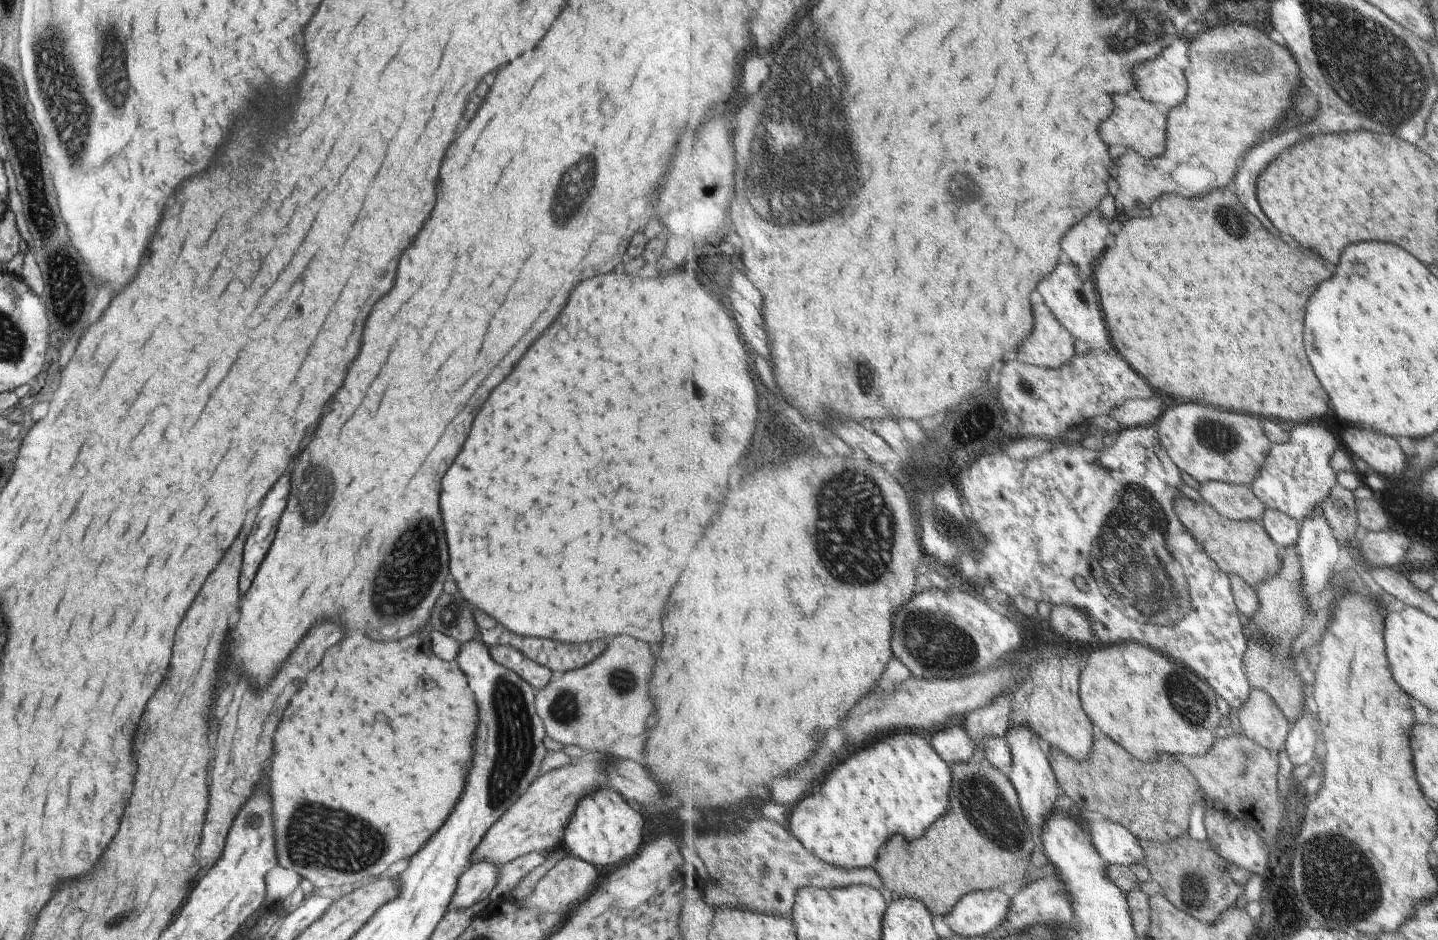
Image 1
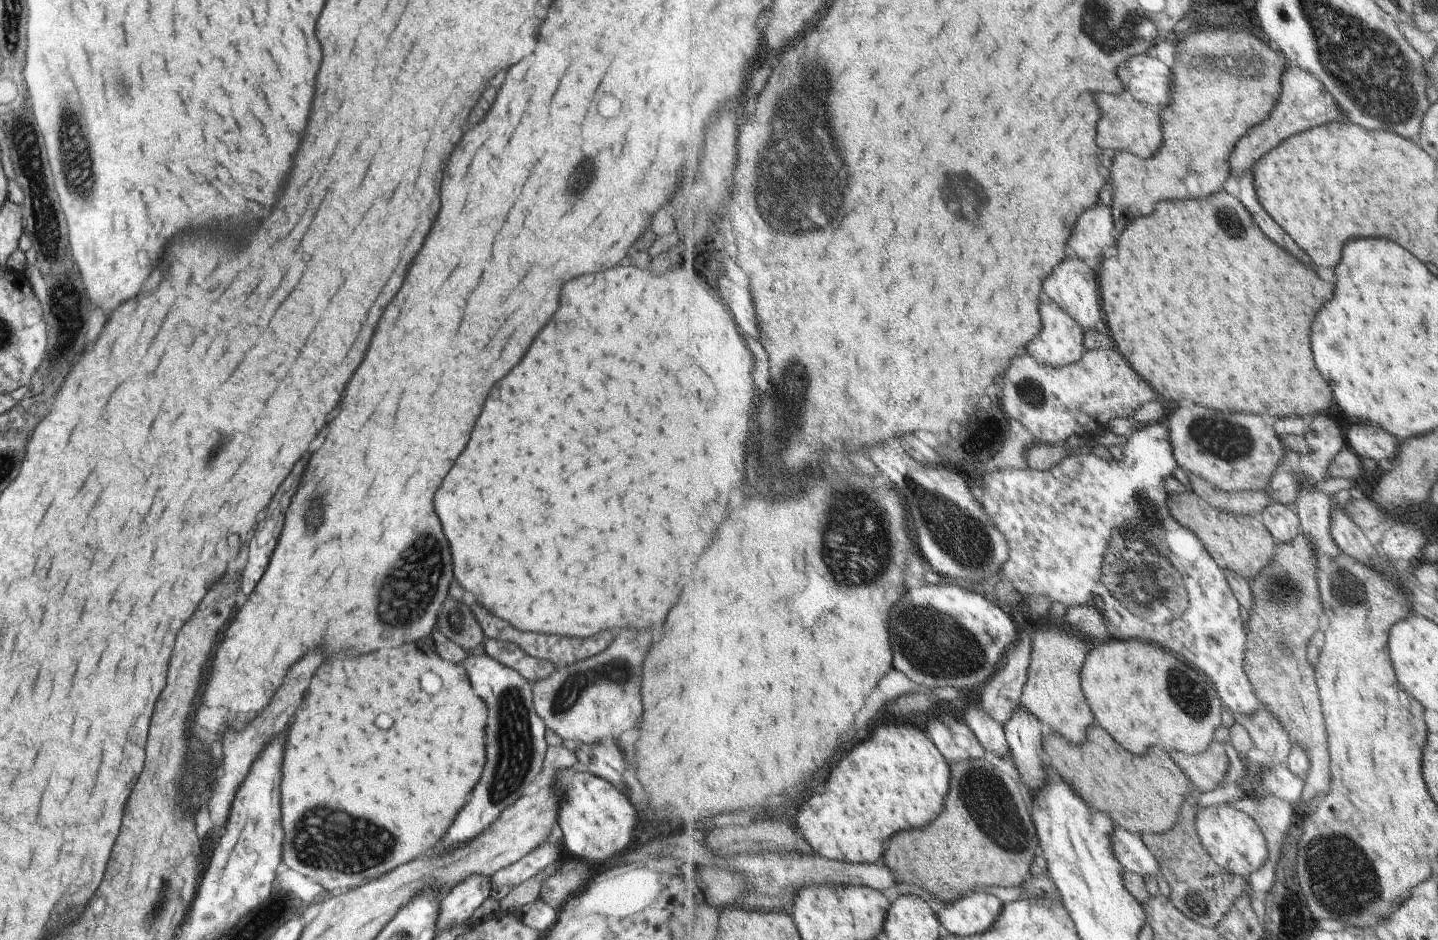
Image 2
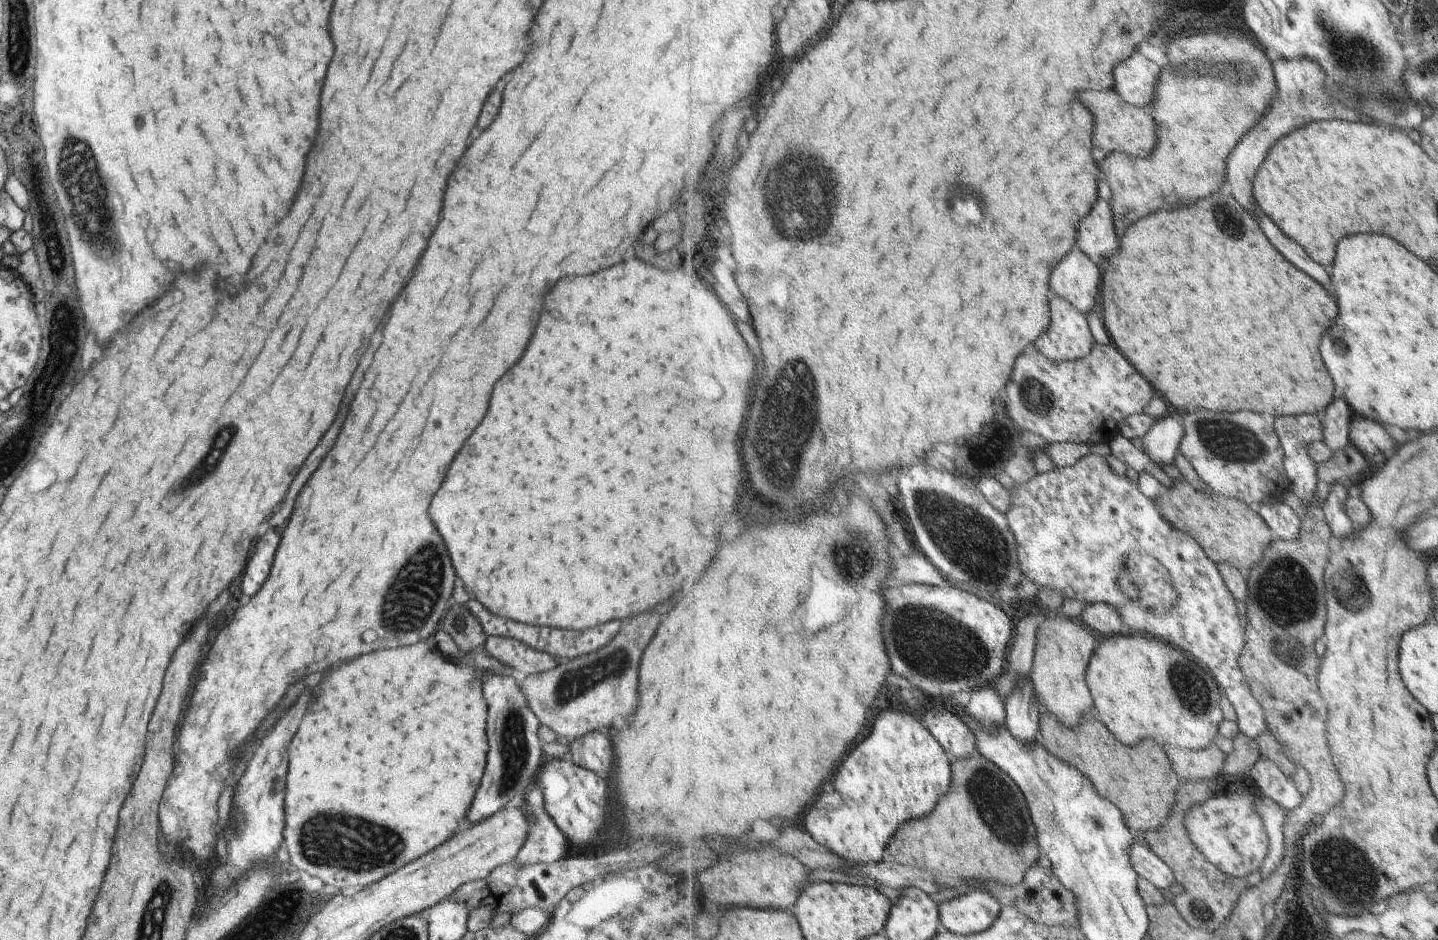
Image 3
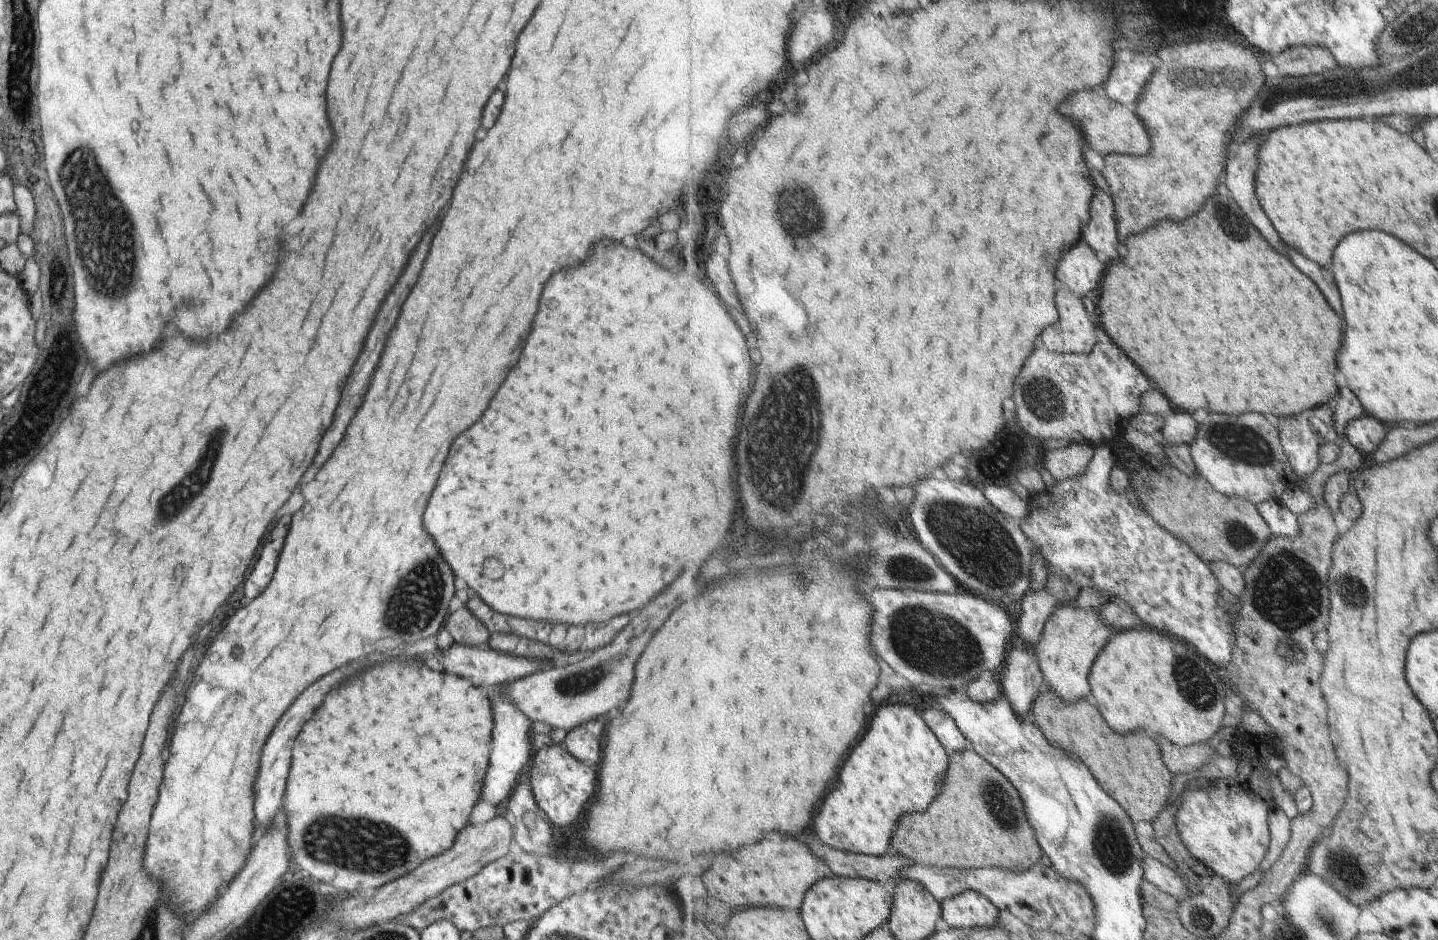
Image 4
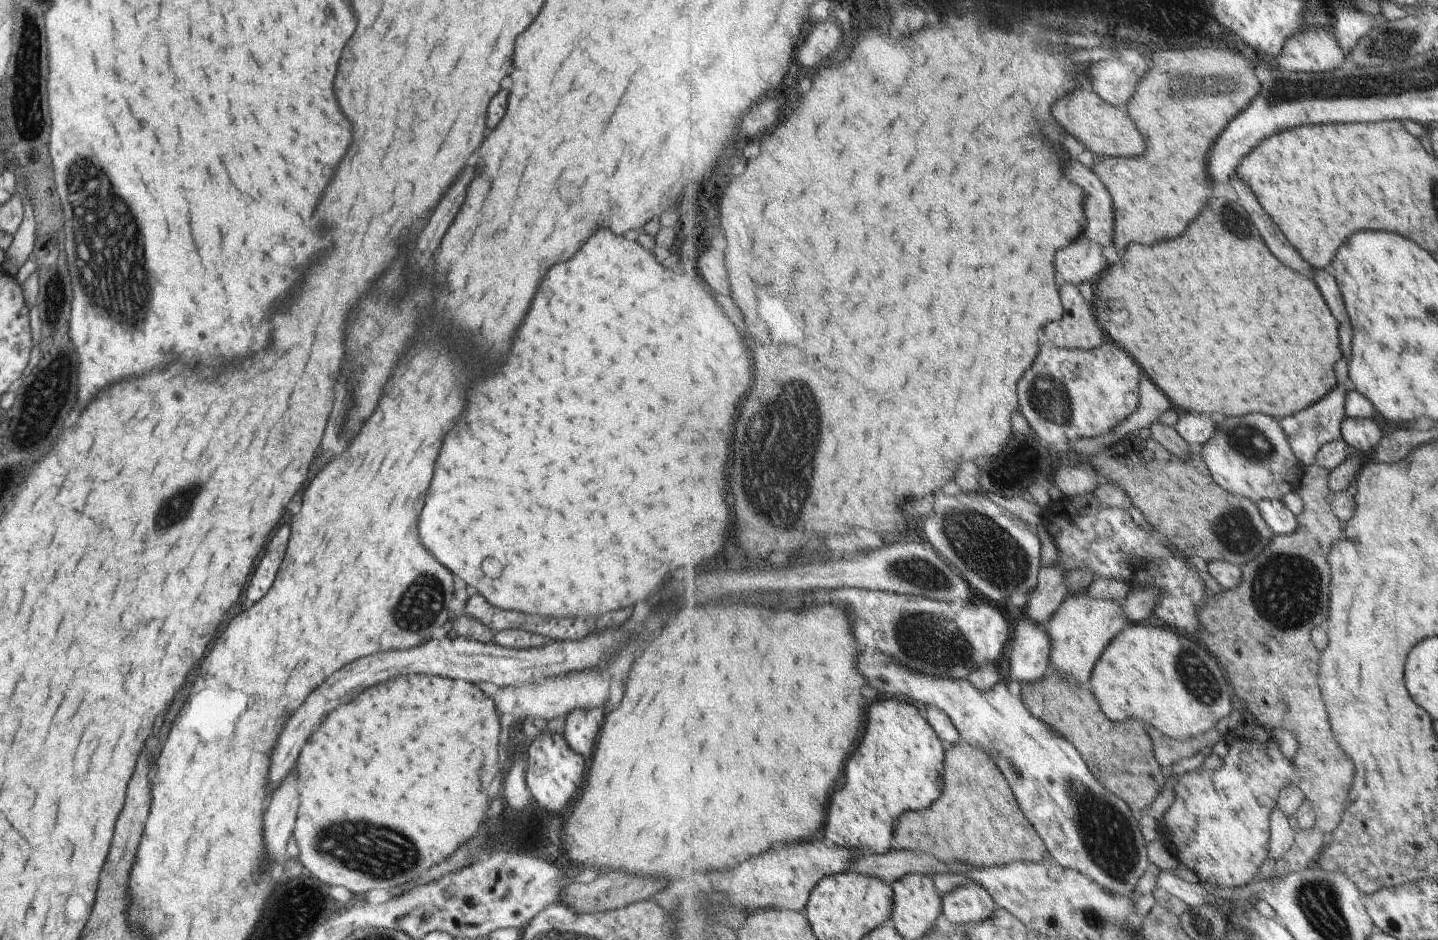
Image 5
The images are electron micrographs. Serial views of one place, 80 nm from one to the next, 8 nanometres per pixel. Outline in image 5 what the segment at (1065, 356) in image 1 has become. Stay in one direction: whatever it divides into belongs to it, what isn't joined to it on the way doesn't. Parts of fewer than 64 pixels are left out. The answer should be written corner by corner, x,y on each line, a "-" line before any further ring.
1065,281
1059,289
1059,299
1065,312
1063,318
1047,326
1049,342
1068,349
1099,348
1105,340
1092,302
1085,300
1077,285

